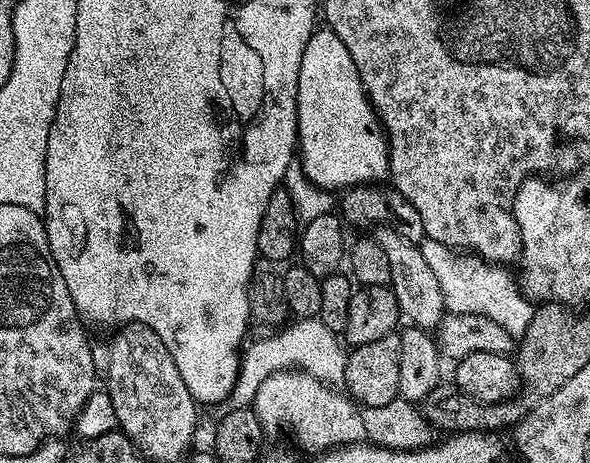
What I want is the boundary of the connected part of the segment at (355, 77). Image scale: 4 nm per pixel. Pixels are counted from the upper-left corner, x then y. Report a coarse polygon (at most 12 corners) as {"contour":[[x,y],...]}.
{"contour":[[347,45],[303,49],[297,145],[323,191],[389,173],[385,128]]}

